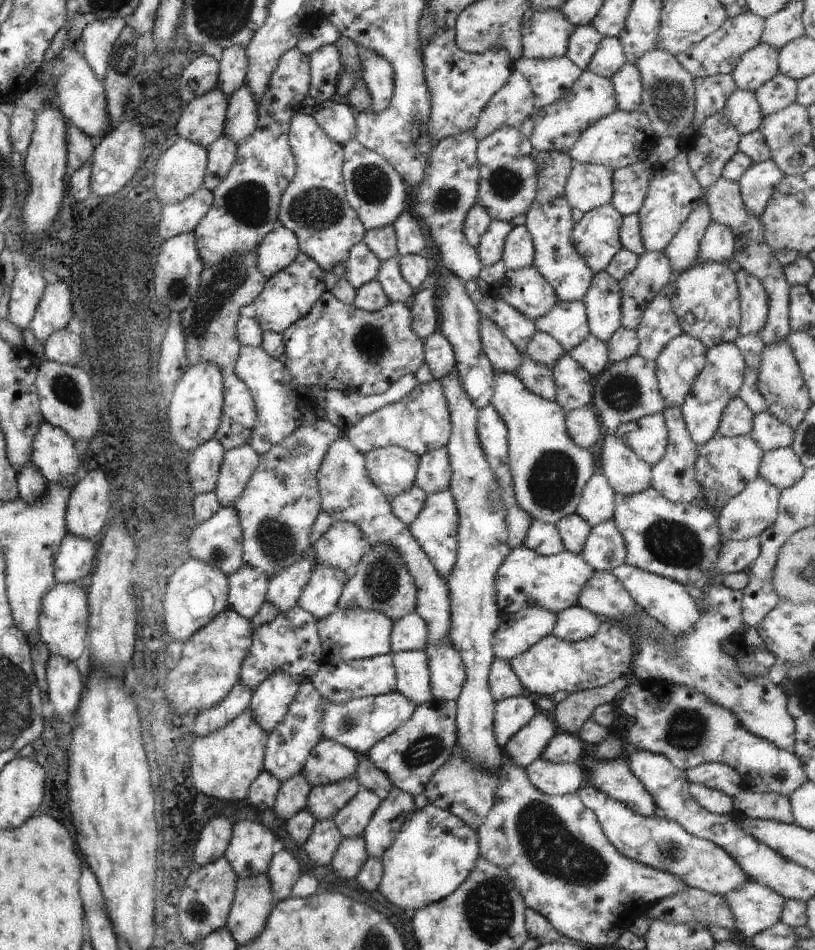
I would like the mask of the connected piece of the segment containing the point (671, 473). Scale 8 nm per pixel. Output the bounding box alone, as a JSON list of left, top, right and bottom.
[650,407,702,503]

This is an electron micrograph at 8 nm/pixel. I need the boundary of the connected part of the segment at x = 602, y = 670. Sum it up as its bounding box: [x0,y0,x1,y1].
[509,618,634,697]

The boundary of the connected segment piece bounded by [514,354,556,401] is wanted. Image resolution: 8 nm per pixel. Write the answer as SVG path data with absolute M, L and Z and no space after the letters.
M526 354L521 356L521 364L514 375L535 396L540 396L546 401L554 401L556 386L552 372L547 367L535 364Z

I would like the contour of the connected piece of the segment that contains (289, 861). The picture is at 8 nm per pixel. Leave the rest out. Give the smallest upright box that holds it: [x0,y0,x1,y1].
[265,848,300,904]

